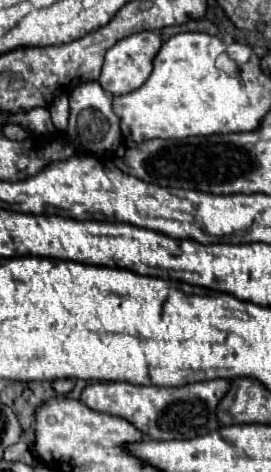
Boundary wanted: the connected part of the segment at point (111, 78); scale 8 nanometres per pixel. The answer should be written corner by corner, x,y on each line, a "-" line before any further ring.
137,32
133,36
127,36
123,40
119,40
115,46
111,46
105,54
105,64
101,68
101,76
99,76
99,84
107,94
127,94
137,90
139,86
143,86
143,82
149,78
151,70
153,70
153,54
157,54
157,50
161,48
161,38
155,32

